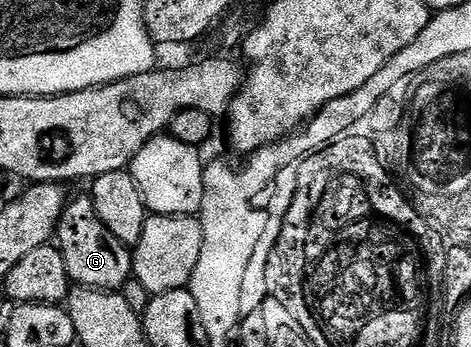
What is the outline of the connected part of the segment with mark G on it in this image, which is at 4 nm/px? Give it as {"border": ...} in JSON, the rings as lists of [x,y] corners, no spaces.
{"border":[[[91,195],[76,196],[65,203],[54,240],[64,255],[68,279],[73,285],[114,292],[123,289],[125,282],[132,276],[129,245],[118,242],[118,238],[114,238],[114,234],[102,226],[102,218],[98,218],[98,210],[94,210]]]}

